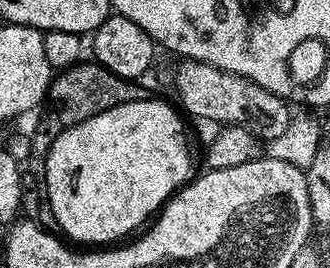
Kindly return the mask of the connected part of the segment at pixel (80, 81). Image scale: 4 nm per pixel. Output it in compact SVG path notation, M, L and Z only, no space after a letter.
M80 61L52 78L49 103L55 106L52 107L53 114L57 116L60 124L63 127L72 127L81 121L89 121L89 117L97 117L97 113L105 113L105 109L113 109L113 105L125 105L129 101L148 98L149 91L146 91L143 85L142 82L121 77L94 61Z

